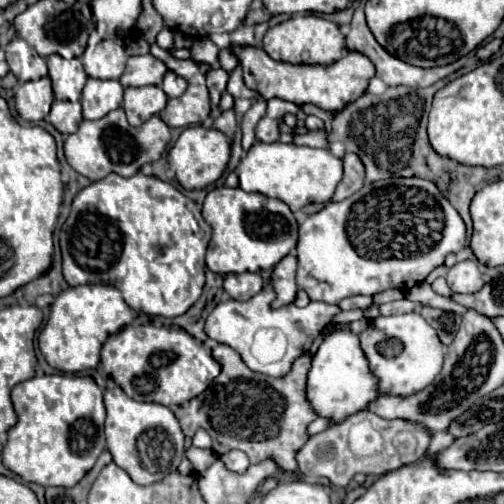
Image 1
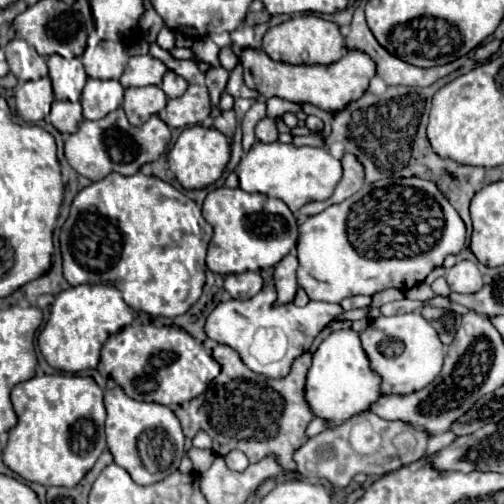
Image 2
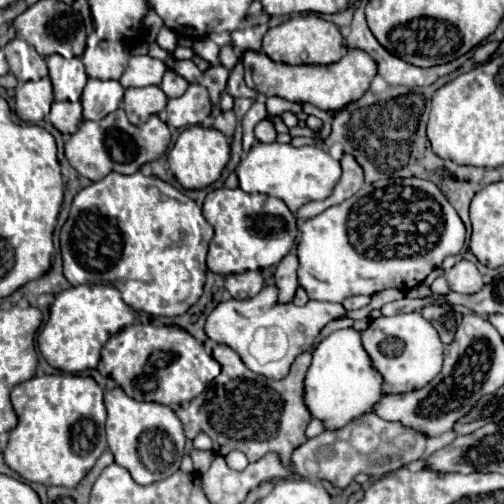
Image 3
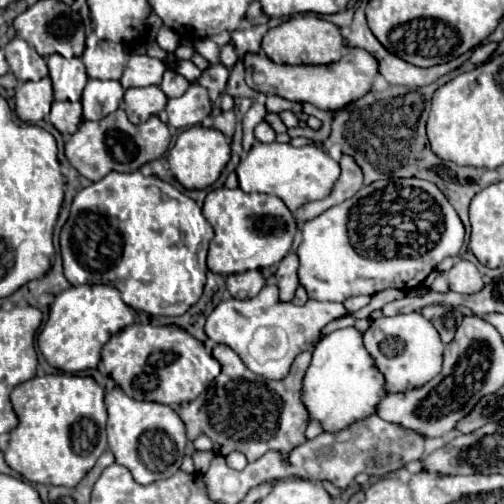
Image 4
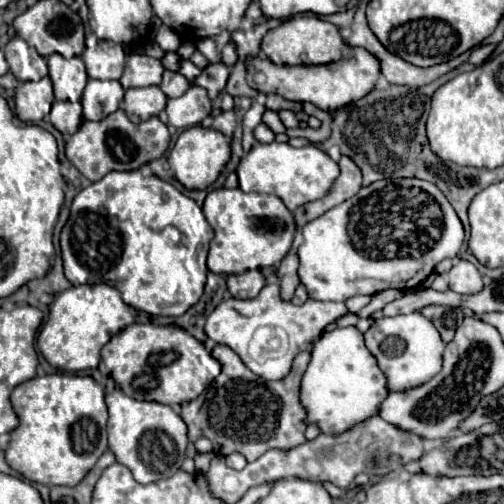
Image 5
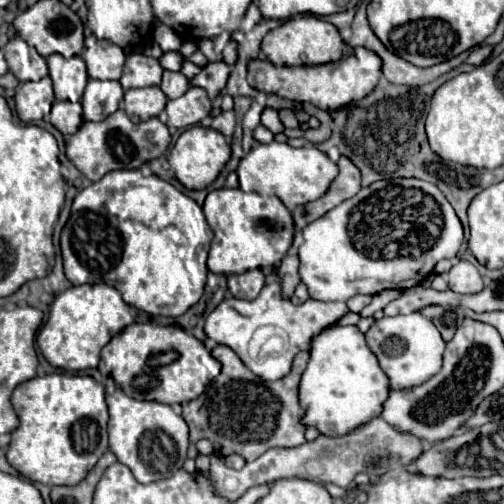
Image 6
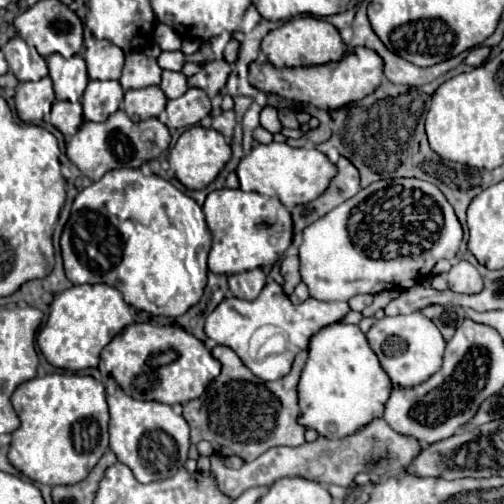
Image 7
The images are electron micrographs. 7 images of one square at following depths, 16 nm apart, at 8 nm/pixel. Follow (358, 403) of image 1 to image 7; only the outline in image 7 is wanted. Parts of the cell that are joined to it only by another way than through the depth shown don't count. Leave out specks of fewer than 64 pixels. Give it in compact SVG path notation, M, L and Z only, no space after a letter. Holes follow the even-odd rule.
M334 322L312 334L312 340L308 340L308 360L298 382L300 424L304 428L314 428L320 436L328 436L328 440L352 436L364 424L382 418L390 392L392 380L380 368L378 356L372 352L360 326Z

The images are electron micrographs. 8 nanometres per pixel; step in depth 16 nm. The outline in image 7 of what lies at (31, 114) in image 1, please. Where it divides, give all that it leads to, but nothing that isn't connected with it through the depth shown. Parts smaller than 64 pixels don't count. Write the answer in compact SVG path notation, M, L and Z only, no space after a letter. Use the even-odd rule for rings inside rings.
M50 76L38 82L20 82L16 86L16 114L22 122L42 120L54 102L54 90Z

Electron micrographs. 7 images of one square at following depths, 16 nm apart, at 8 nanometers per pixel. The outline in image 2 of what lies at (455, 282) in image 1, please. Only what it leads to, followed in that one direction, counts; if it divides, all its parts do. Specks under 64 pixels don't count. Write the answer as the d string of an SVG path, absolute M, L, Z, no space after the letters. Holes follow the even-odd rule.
M460 260L456 262L446 276L450 290L452 292L460 292L460 294L474 294L478 292L484 282L482 282L482 274L478 272L476 264L470 260Z

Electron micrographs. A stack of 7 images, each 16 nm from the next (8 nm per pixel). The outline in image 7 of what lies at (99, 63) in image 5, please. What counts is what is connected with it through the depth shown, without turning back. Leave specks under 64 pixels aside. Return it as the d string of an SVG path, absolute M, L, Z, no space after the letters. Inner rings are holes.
M98 40L84 52L84 60L88 64L90 78L118 80L124 66L124 52L108 40Z

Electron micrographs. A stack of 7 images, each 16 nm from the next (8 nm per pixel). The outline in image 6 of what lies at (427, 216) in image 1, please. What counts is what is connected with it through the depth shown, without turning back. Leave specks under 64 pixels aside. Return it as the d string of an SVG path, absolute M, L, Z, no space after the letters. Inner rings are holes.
M418 178L378 180L304 228L304 242L298 252L300 278L314 300L346 302L356 294L378 294L390 288L408 290L430 276L438 260L454 258L460 250L462 238L464 230L454 208L434 184Z

